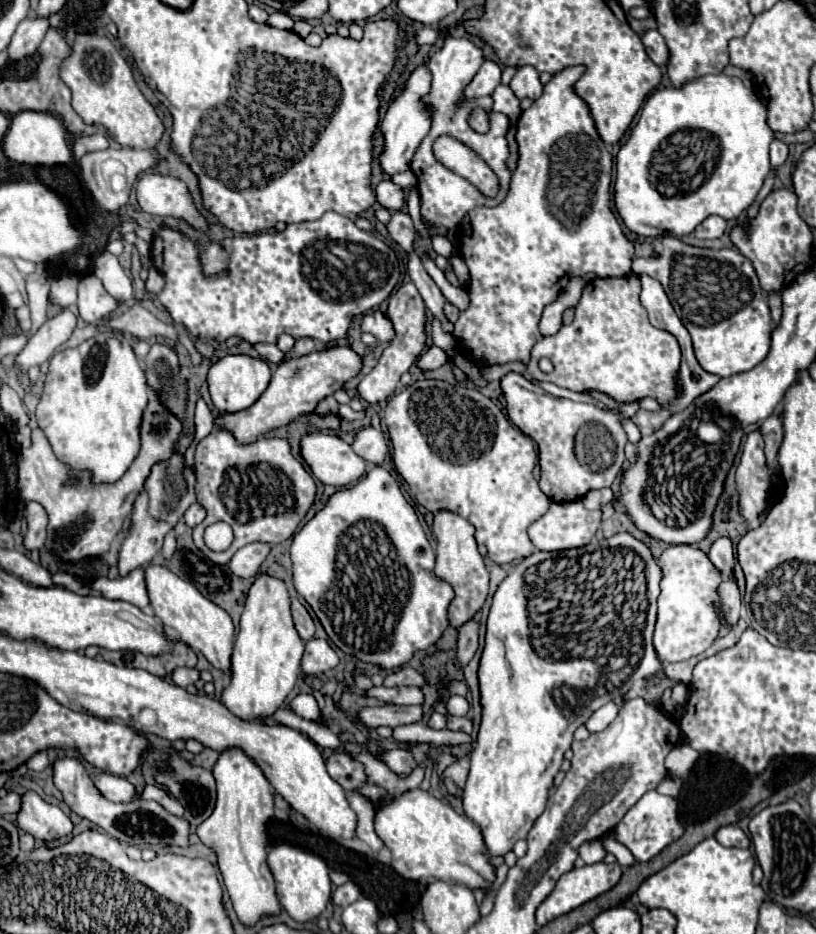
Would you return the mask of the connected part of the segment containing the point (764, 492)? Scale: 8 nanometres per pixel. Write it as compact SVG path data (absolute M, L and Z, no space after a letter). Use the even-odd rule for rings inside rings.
M760 431L748 435L740 465L736 469L738 511L746 523L758 523L768 505L770 467L764 457L764 441Z

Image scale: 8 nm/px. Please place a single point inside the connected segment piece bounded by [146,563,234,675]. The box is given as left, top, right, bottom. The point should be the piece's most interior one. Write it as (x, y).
(178, 604)

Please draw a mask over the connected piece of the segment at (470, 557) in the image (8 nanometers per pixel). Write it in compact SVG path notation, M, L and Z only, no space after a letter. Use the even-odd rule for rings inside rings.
M440 511L434 515L434 537L436 537L436 567L434 575L446 583L452 585L456 597L452 599L448 607L448 623L454 629L460 629L462 623L470 621L484 605L488 597L488 571L486 565L478 553L476 541L474 541L474 527L448 511Z

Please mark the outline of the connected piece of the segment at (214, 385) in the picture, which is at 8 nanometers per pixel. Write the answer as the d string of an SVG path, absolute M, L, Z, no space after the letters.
M230 353L230 355L218 359L208 371L208 389L210 389L212 403L218 411L228 411L228 413L250 407L262 395L262 391L268 387L268 381L270 381L270 367L260 357L256 359L256 357L248 357L248 355Z

